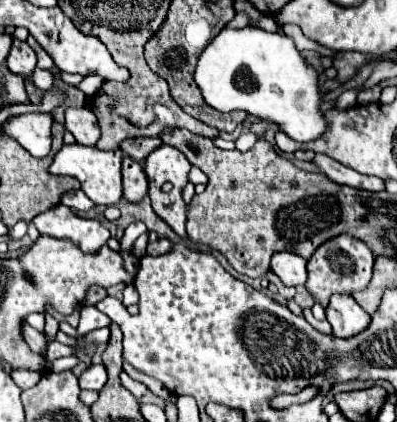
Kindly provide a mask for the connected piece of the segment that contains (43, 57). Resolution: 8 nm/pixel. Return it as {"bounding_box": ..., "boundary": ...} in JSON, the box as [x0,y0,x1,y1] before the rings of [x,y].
{"bounding_box":[26,37,54,69],"boundary":[[[28,37],[26,43],[36,51],[36,55],[38,55],[38,67],[40,67],[40,69],[52,69],[52,67],[54,67],[52,57],[38,45],[38,41],[34,41],[34,37]]]}

